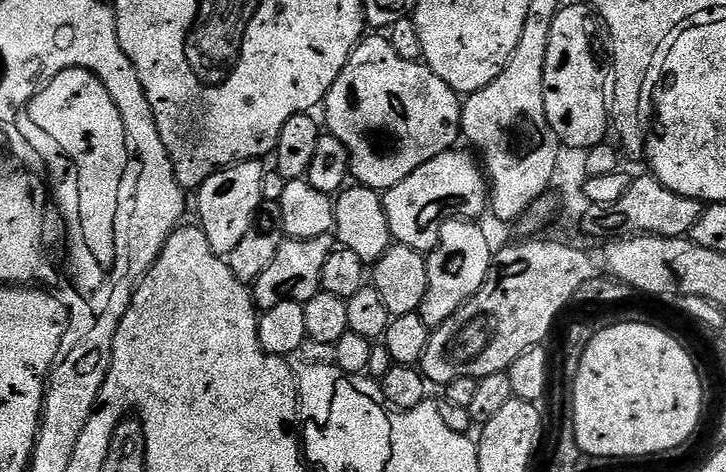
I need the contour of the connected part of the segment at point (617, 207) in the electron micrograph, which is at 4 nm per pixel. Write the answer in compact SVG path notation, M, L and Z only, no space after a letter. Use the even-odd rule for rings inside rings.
M651 174L636 176L628 193L610 206L597 204L585 207L580 224L592 236L607 241L609 238L631 238L651 234L654 236L687 237L702 211L701 201L691 200L670 190Z

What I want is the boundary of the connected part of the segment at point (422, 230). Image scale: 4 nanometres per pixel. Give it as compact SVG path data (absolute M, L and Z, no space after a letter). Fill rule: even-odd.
M449 150L430 158L426 166L414 170L398 186L383 193L386 222L390 222L393 241L416 252L430 253L440 243L440 227L445 220L476 220L490 208L490 185L481 161L471 151Z

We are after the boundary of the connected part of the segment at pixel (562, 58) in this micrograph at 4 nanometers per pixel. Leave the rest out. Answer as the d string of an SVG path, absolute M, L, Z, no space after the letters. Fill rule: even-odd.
M565 3L560 11L556 13L554 18L554 26L550 26L550 46L546 46L546 74L544 75L544 105L546 106L546 118L550 122L550 126L554 130L554 134L559 138L561 145L572 148L582 148L589 150L596 144L605 143L607 132L610 132L610 84L606 79L606 72L600 69L600 64L596 61L596 48L592 45L592 35L595 34L596 28L588 19L594 16L593 9L588 8L584 4L568 4Z

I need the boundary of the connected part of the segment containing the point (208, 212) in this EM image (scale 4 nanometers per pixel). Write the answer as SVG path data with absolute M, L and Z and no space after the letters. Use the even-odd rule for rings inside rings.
M259 159L231 164L228 168L222 168L210 178L206 178L206 182L199 187L201 212L198 227L206 234L210 250L214 250L216 256L229 256L242 243L242 238L250 234L252 225L256 222L260 206L265 201L262 182L266 168L260 164L263 163Z

